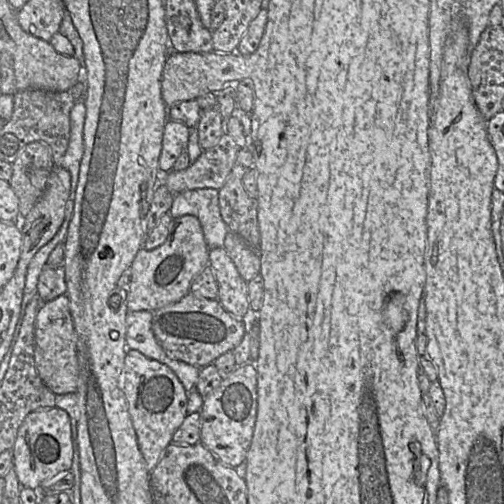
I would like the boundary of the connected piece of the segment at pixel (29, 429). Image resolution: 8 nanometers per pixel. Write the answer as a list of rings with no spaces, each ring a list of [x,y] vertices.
[[[53,407],[29,413],[18,430],[12,448],[13,468],[20,483],[41,490],[43,484],[70,471],[73,461],[71,420],[66,411]]]

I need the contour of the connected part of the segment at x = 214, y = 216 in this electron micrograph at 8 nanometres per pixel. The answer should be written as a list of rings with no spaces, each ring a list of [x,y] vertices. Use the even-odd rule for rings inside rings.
[[[202,188],[174,194],[169,214],[174,219],[195,216],[201,224],[209,250],[223,248],[229,231],[220,214],[218,190]]]

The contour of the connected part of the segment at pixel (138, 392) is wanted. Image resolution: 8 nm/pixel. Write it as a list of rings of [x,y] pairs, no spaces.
[[[131,349],[125,357],[123,389],[139,449],[151,472],[167,447],[173,443],[175,431],[187,416],[187,392],[170,368]]]

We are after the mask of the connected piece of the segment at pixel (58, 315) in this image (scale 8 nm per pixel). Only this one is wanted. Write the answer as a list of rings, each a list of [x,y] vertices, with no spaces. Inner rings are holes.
[[[66,295],[42,303],[36,314],[35,365],[40,378],[55,395],[76,393],[78,386],[76,333]]]

